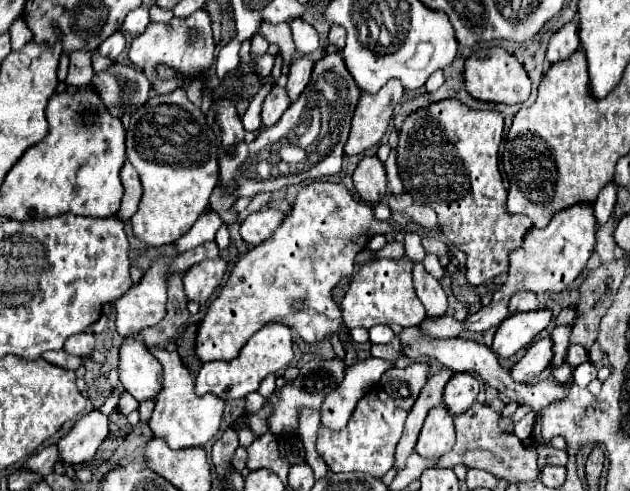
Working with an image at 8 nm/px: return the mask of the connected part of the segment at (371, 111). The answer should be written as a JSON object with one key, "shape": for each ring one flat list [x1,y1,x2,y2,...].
{"shape":[[390,79,378,93,362,93,352,117,352,129,344,147,346,155,362,153,380,143,388,129,394,107,400,103,404,87,400,81]]}

